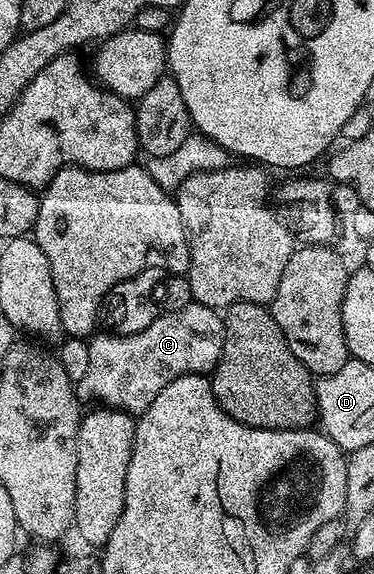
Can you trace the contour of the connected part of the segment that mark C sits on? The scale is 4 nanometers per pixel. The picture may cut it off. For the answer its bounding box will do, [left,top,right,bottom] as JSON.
[78,302,224,414]

